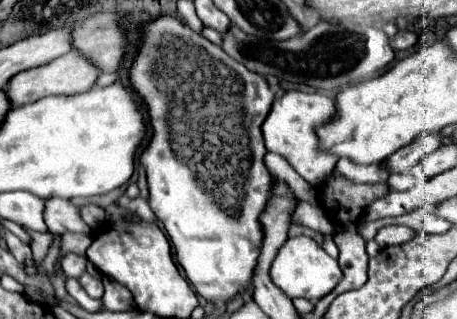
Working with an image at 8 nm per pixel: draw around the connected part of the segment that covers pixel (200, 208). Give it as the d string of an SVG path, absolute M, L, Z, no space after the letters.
M159 17L157 21L147 23L143 33L145 37L131 69L131 83L145 99L153 125L153 141L141 155L151 193L149 205L165 227L177 251L177 261L185 269L195 293L209 303L229 301L249 287L261 255L265 235L259 215L265 211L273 189L273 177L263 163L267 151L261 123L265 121L275 95L265 77L249 71L245 65L231 59L219 45L193 33L175 17Z

